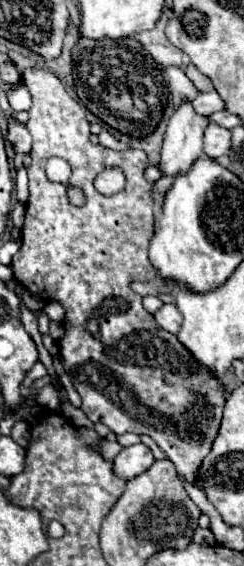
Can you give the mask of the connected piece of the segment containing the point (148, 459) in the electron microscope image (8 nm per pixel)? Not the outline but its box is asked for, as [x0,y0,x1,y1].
[113,444,155,480]

